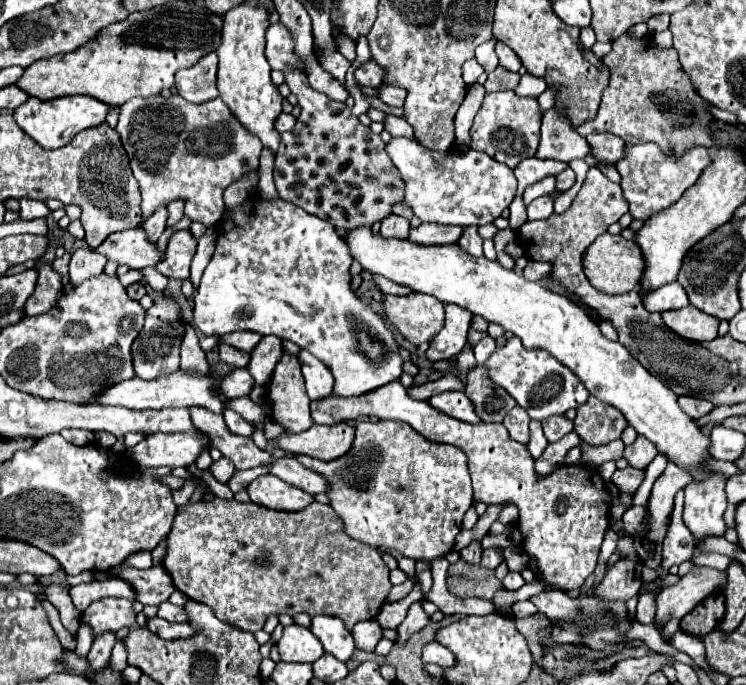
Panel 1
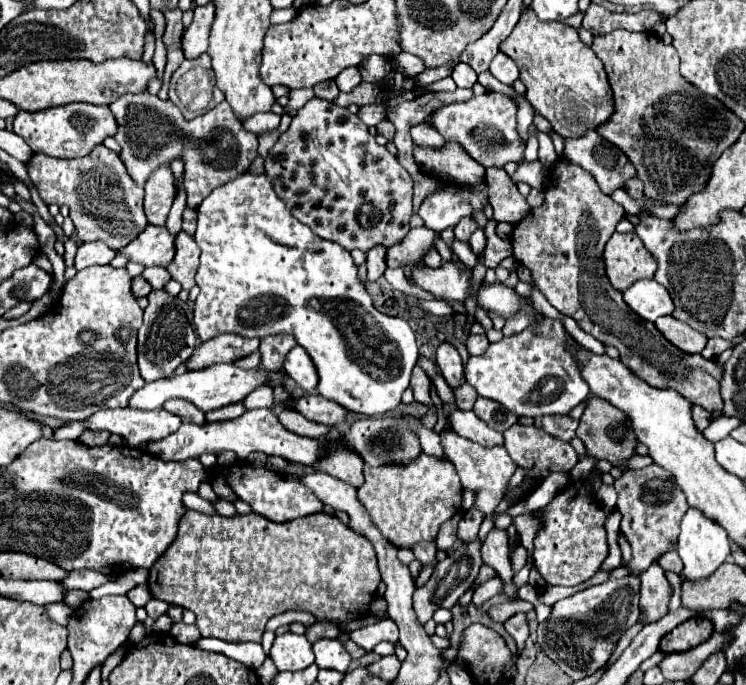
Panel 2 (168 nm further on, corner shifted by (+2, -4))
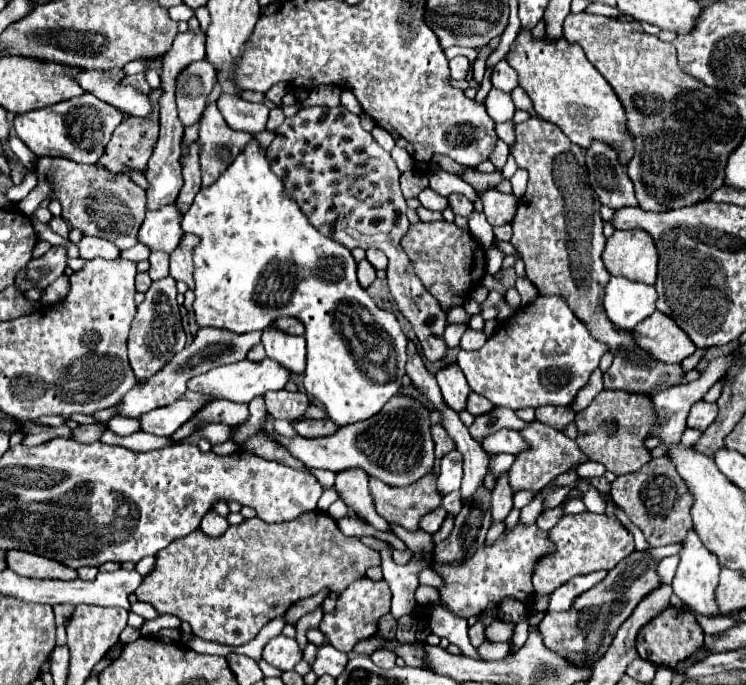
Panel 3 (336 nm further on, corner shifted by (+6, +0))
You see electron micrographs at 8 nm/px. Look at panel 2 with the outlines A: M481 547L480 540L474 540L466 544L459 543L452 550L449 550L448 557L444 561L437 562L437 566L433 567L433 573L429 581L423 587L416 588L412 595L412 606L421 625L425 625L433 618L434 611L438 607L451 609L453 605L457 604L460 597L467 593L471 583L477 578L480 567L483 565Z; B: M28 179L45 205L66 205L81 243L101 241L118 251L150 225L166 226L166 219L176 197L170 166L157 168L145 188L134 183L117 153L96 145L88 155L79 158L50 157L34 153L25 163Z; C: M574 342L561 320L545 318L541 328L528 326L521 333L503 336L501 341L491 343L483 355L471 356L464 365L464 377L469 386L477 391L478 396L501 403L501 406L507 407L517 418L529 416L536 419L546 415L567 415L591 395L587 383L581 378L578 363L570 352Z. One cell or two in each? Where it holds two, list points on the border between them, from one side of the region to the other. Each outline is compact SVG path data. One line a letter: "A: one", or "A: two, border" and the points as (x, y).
A: one
B: two, border (144, 188), (143, 210), (148, 223)
C: one

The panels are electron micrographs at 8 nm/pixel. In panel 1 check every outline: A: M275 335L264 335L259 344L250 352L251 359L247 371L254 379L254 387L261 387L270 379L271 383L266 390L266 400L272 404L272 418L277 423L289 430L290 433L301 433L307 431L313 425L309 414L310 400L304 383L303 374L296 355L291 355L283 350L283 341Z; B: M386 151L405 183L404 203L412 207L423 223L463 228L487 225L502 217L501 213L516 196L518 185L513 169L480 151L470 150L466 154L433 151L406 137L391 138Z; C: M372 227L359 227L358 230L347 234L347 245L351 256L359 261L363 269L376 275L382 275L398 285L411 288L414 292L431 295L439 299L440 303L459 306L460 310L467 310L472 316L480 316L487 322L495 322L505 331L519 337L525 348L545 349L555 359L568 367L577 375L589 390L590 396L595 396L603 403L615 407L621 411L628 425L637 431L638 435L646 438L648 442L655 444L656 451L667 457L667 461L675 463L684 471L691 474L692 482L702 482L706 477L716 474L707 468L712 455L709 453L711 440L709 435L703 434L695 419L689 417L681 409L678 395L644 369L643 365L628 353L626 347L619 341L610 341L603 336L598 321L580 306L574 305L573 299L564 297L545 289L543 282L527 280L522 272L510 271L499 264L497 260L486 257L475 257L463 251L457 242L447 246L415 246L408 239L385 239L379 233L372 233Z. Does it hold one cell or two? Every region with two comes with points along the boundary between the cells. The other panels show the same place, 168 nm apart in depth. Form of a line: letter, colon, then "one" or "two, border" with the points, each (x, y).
A: two, border (284, 352), (272, 370), (270, 378)
B: one
C: one

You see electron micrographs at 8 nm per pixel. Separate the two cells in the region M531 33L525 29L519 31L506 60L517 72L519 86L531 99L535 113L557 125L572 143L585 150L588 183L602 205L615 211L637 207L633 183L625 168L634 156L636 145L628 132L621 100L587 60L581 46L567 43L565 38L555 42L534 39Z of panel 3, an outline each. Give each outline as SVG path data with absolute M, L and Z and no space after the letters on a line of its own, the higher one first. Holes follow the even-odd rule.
M525 29L519 31L506 60L517 72L519 86L531 99L537 116L557 125L572 143L583 150L594 141L613 147L620 164L628 166L636 145L627 129L625 108L611 85L587 60L581 46L567 43L565 38L555 42L534 39L531 33Z
M594 141L585 150L588 183L593 192L615 211L625 207L637 207L633 183L629 180L625 166L620 164L613 147Z

